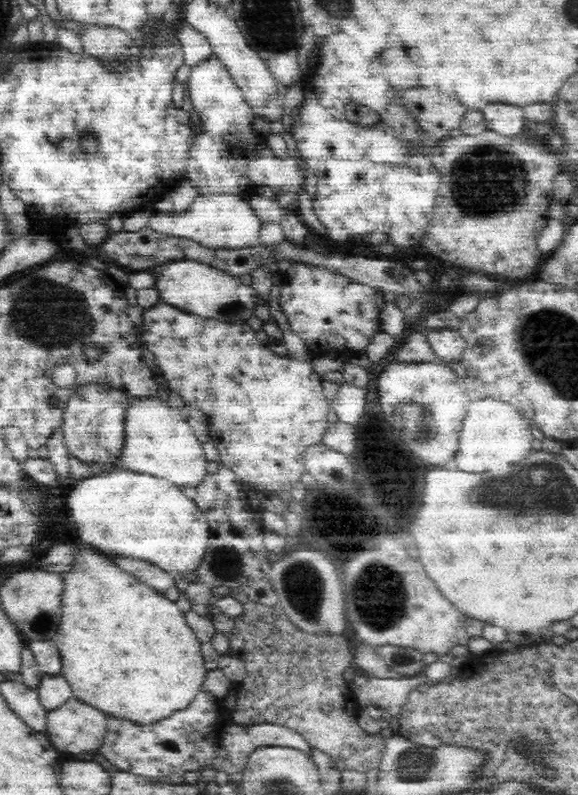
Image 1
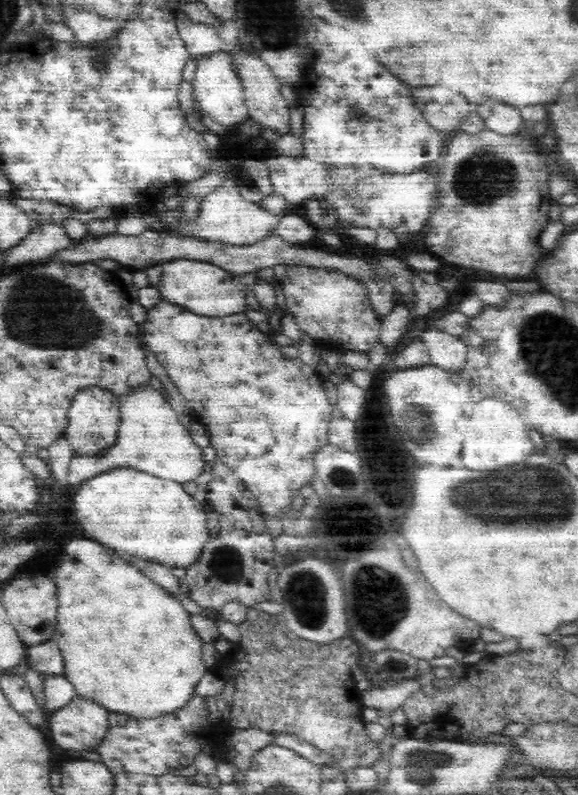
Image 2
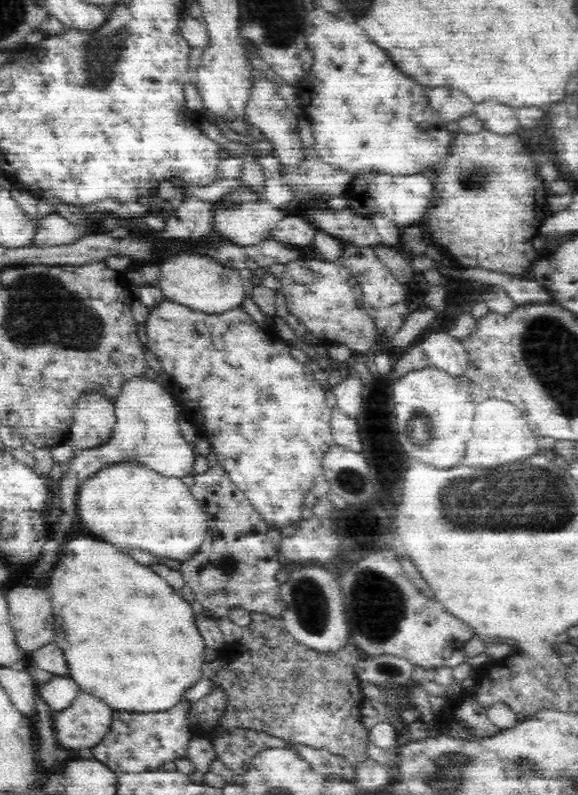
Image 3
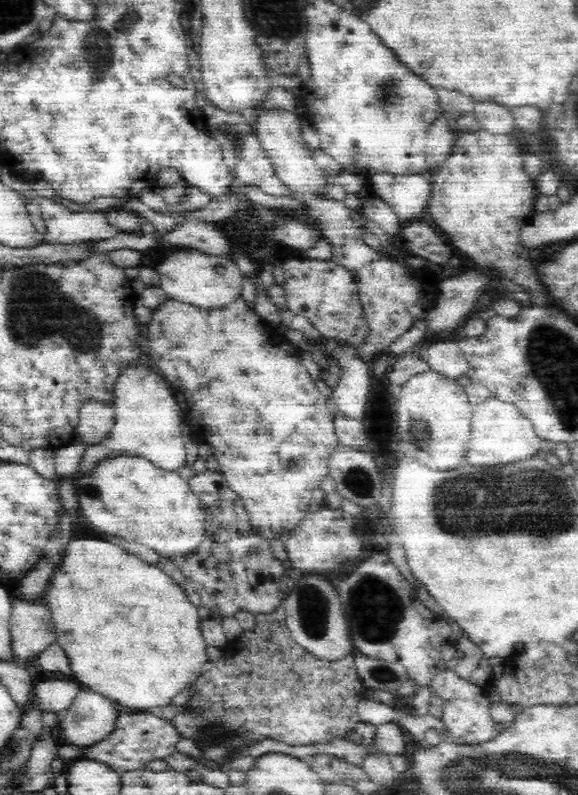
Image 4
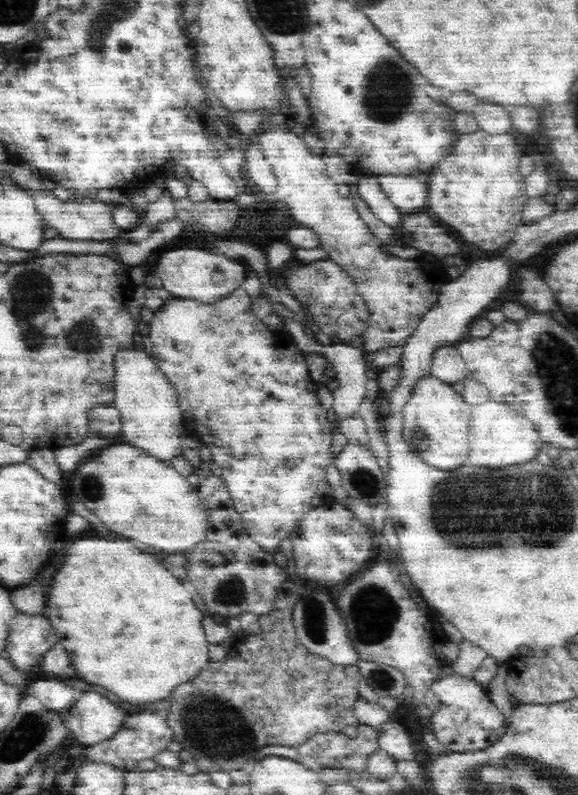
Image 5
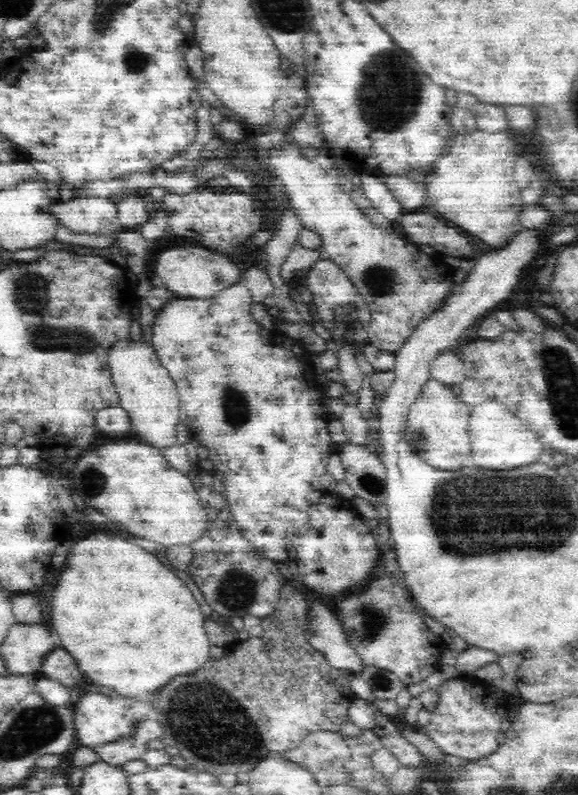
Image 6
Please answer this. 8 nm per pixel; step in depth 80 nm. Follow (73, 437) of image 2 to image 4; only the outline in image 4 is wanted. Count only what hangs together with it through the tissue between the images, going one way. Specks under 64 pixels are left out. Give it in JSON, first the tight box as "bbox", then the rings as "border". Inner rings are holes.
{"bbox":[80,402,115,441],"border":[[[90,402],[82,408],[80,439],[101,441],[110,436],[115,426],[115,408],[109,403]]]}

